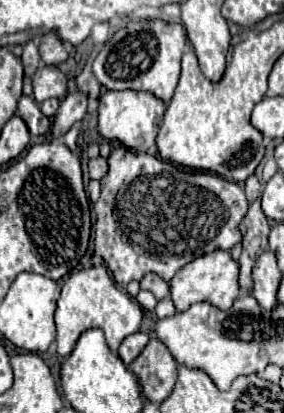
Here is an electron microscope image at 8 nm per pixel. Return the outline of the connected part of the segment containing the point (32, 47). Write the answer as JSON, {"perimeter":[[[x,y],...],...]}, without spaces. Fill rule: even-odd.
{"perimeter":[[[29,40],[29,42],[23,46],[21,62],[23,62],[25,74],[27,74],[27,76],[33,76],[33,72],[39,68],[39,62],[41,62],[39,46],[37,46],[37,42],[35,42],[35,40]]]}

